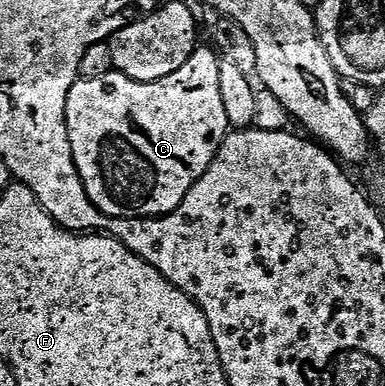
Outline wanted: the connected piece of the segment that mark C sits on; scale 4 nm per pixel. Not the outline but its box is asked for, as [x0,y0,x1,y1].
[67,47,232,217]

